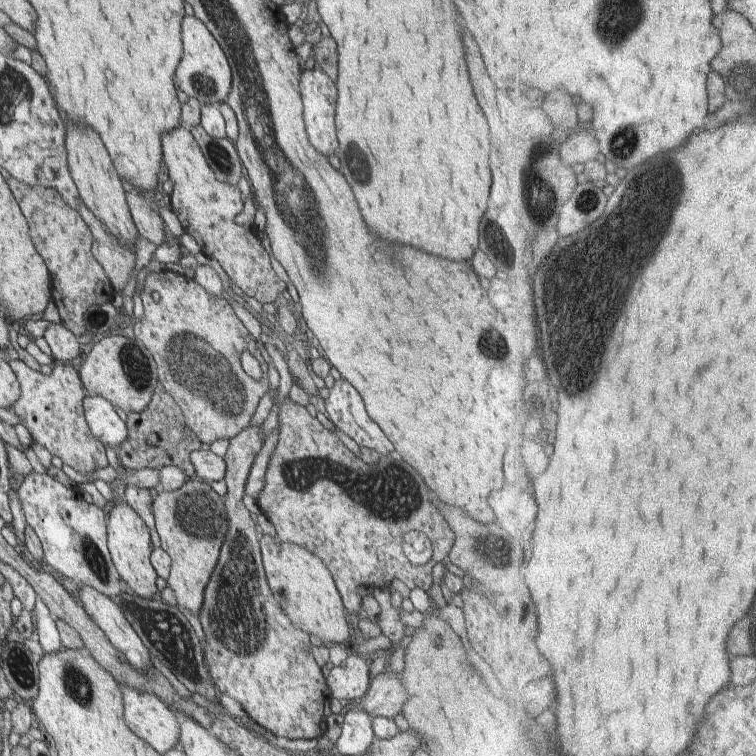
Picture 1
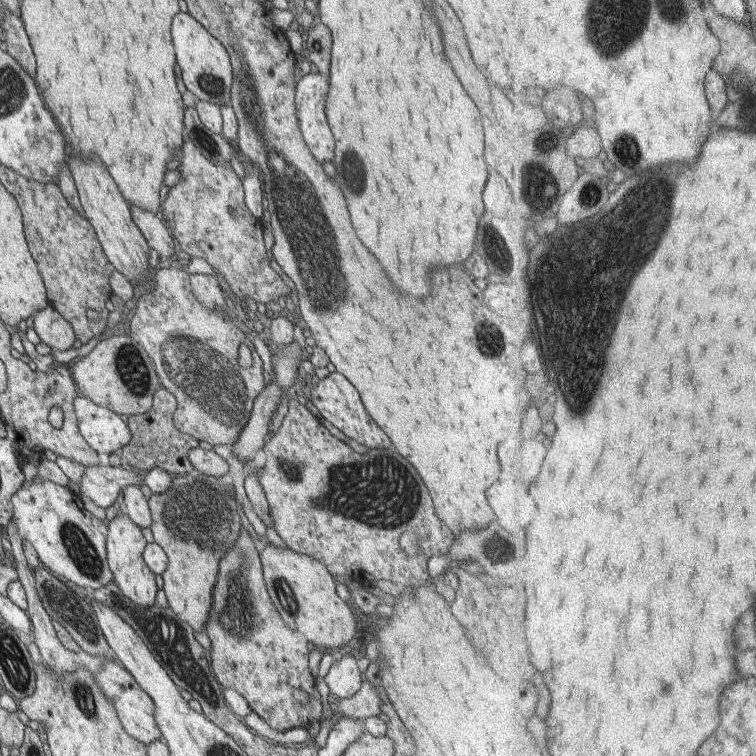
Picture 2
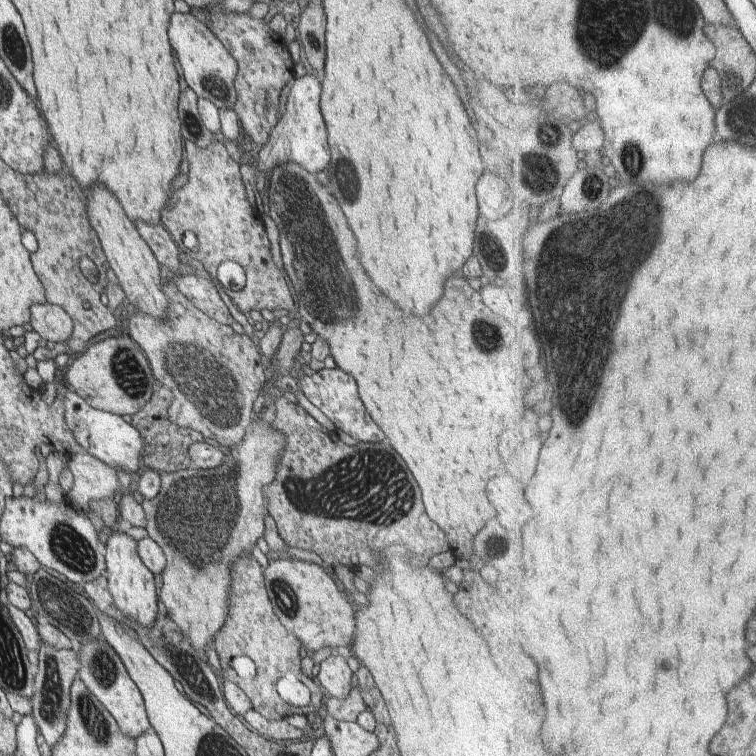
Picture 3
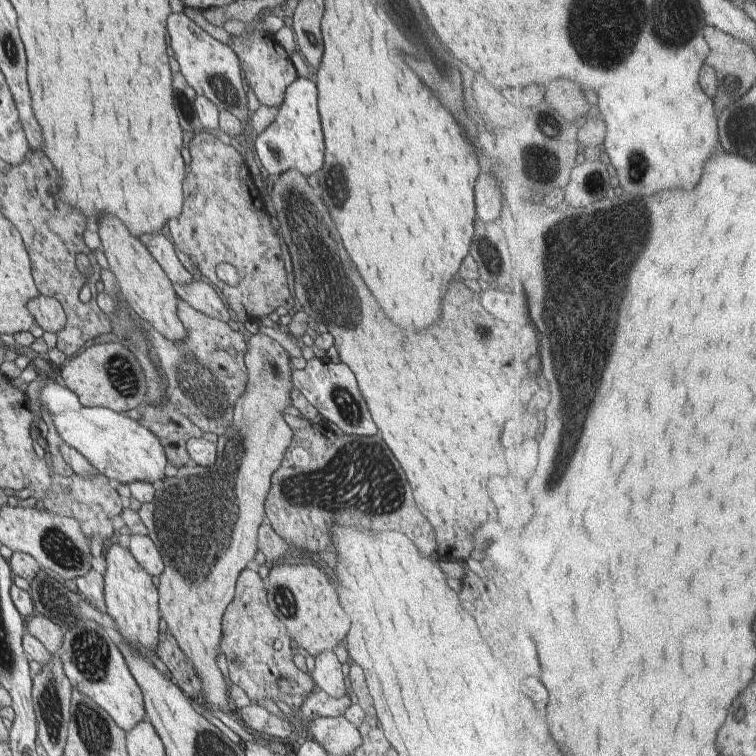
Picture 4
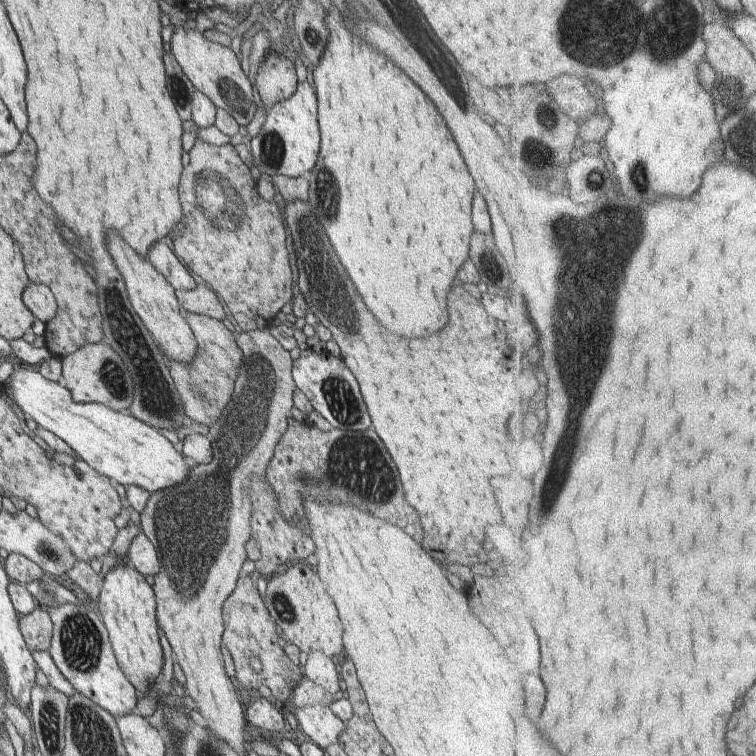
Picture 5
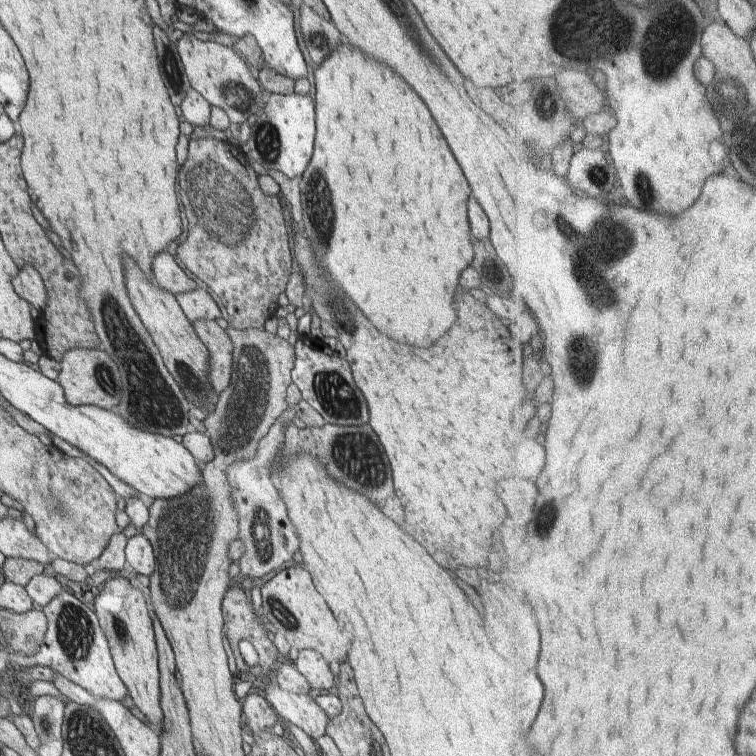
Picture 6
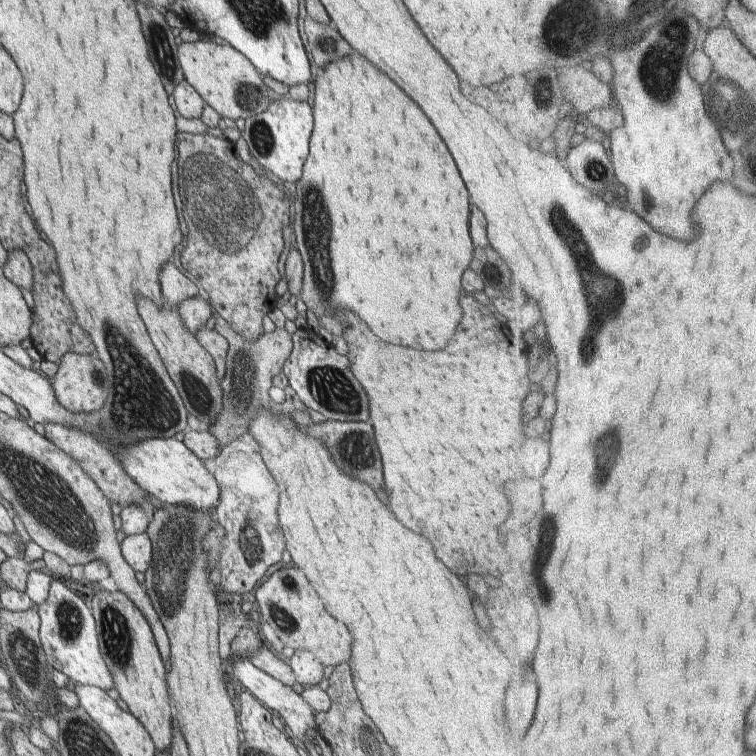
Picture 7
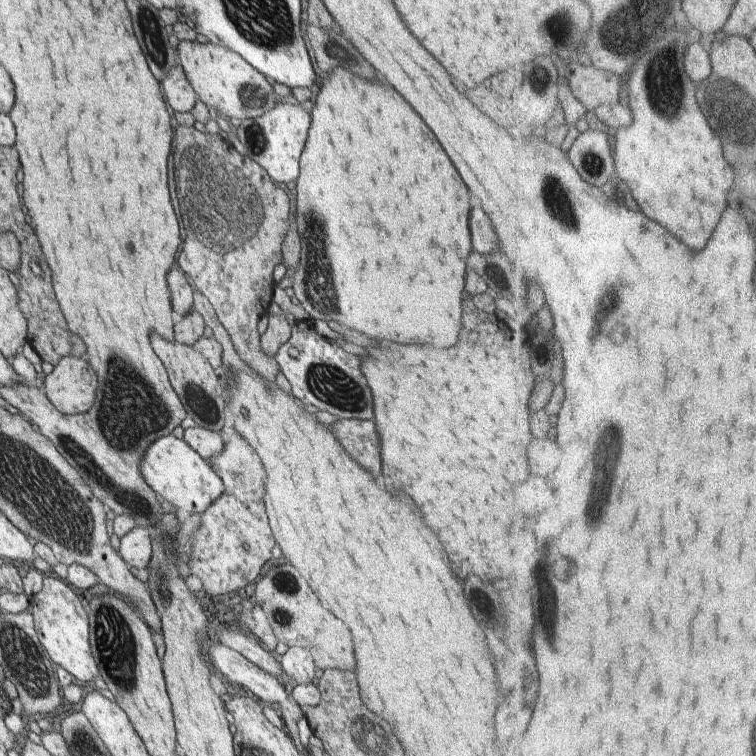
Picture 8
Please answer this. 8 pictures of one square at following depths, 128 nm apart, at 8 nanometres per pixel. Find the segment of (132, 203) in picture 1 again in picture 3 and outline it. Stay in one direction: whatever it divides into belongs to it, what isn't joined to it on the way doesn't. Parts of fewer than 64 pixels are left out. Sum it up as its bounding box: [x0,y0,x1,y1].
[135,221,179,275]

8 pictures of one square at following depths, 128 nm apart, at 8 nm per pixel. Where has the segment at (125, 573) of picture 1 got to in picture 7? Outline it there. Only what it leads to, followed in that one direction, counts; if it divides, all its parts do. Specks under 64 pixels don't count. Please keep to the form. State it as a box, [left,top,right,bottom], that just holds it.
[92,589,175,751]

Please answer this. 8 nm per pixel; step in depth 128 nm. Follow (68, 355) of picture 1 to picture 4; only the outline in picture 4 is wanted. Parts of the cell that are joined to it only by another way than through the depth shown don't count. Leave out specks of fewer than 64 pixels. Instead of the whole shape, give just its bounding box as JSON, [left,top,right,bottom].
[27,295,67,333]

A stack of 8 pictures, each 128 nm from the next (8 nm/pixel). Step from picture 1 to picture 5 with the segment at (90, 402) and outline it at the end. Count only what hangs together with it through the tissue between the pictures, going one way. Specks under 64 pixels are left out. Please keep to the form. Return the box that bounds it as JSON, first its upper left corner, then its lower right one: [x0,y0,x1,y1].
[9,365,189,494]

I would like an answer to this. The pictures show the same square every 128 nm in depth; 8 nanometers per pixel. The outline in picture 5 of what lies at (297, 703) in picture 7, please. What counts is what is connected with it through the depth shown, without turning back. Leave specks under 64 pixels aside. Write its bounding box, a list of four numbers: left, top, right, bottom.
[282,704,346,750]

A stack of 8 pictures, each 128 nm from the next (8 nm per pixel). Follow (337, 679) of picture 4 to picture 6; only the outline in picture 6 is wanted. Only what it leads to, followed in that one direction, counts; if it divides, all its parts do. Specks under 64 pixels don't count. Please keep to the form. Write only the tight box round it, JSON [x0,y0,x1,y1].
[295,649,335,690]

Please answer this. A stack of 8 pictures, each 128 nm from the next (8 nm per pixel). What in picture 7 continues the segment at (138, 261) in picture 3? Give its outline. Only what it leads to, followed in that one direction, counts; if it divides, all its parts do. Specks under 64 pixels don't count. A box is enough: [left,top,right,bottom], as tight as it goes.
[135,295,223,428]

